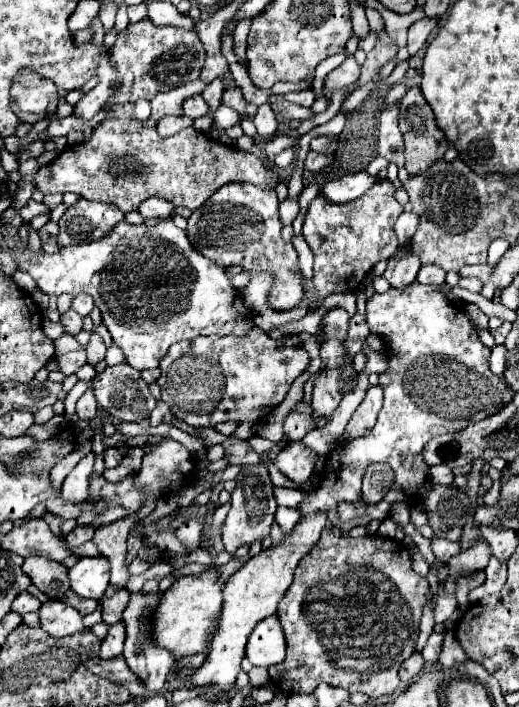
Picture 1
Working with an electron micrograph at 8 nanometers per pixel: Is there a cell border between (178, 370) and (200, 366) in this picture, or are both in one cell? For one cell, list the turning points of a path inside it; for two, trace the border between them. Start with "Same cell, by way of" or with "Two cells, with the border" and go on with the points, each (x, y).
Same cell, by way of (189, 368)

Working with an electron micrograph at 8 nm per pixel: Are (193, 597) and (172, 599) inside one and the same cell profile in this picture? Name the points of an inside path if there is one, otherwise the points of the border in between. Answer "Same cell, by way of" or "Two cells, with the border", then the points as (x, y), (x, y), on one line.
Same cell, by way of (183, 595)

